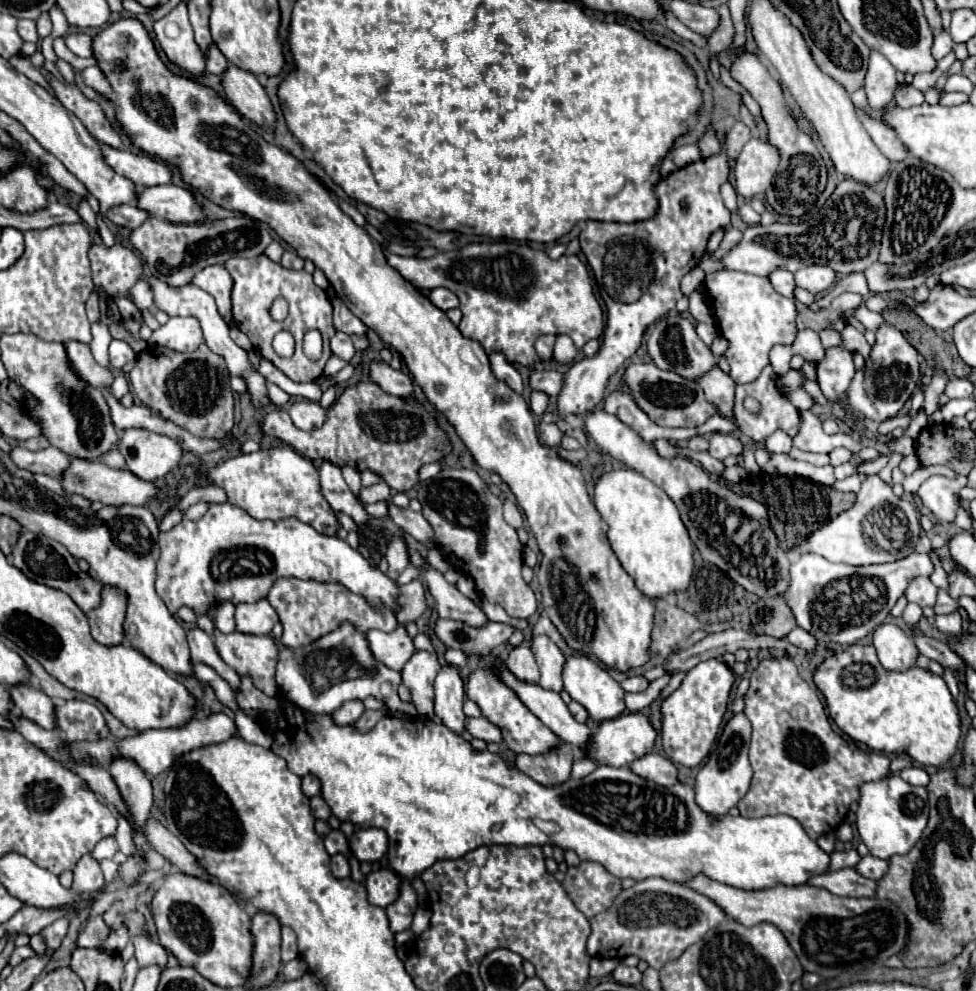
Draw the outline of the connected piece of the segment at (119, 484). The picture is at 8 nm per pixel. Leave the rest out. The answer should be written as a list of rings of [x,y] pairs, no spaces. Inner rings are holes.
[[[72,459],[72,465],[62,475],[62,485],[68,493],[78,493],[90,501],[100,501],[104,505],[148,505],[152,499],[158,497],[158,489],[154,483],[148,483],[144,479],[138,479],[128,469],[112,469],[104,465],[102,461],[84,461],[84,459]]]

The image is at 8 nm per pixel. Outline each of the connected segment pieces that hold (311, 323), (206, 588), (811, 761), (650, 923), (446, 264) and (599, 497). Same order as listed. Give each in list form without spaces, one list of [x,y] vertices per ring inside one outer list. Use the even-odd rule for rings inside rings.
[[[266,255],[254,257],[254,259],[240,259],[234,257],[224,265],[232,279],[234,279],[234,291],[232,291],[232,315],[234,315],[234,323],[236,327],[248,335],[248,339],[252,341],[254,349],[260,351],[262,357],[270,359],[284,375],[288,375],[292,381],[304,383],[304,381],[314,381],[316,377],[322,375],[326,361],[330,359],[332,351],[330,351],[330,339],[332,333],[336,333],[334,325],[332,325],[332,303],[328,299],[328,295],[318,289],[312,281],[312,275],[302,271],[294,271],[294,269],[284,269],[280,263],[274,263],[272,259],[268,259]],[[276,297],[284,297],[288,301],[288,317],[280,323],[272,321],[268,315],[268,309],[272,305],[272,301]],[[310,329],[318,329],[324,337],[324,353],[320,357],[320,361],[310,361],[304,353],[302,353],[302,337],[306,331]],[[278,331],[288,331],[294,335],[296,339],[296,349],[294,355],[284,359],[278,357],[272,349],[272,337]]]
[[[222,503],[222,505],[210,505],[208,513],[198,519],[190,521],[182,517],[178,525],[174,525],[170,531],[160,533],[160,559],[158,559],[158,579],[156,579],[156,593],[166,603],[172,615],[180,607],[190,607],[198,617],[206,615],[212,607],[216,607],[222,601],[230,601],[234,605],[238,603],[252,603],[266,599],[268,589],[274,585],[276,577],[296,577],[296,579],[312,579],[320,583],[336,581],[350,589],[352,593],[364,597],[368,605],[374,609],[388,609],[396,613],[398,609],[398,585],[390,577],[386,577],[378,567],[374,567],[368,559],[362,557],[360,551],[352,549],[346,541],[338,537],[326,537],[316,533],[310,525],[300,523],[298,519],[290,517],[286,521],[258,521],[252,519],[248,513],[244,513],[240,507]],[[216,557],[222,557],[222,561],[214,561]]]
[[[788,655],[780,659],[764,659],[758,669],[752,671],[744,713],[752,723],[750,763],[754,769],[752,785],[738,803],[740,815],[744,817],[764,817],[778,813],[790,815],[800,821],[808,837],[816,841],[820,835],[830,833],[826,831],[826,825],[830,829],[836,829],[842,823],[842,817],[848,813],[850,803],[860,799],[858,787],[864,781],[880,781],[880,777],[888,777],[888,765],[891,763],[888,756],[862,751],[854,741],[832,731],[818,695],[808,687],[806,681],[800,679],[798,669]]]
[[[650,877],[634,883],[622,891],[616,901],[596,917],[590,919],[592,933],[588,937],[586,953],[598,959],[622,959],[636,955],[650,967],[660,969],[668,959],[676,959],[704,937],[710,929],[720,925],[726,913],[706,895],[660,877]]]
[[[496,241],[496,243],[468,243],[466,247],[450,253],[438,253],[432,259],[416,259],[416,257],[400,257],[388,255],[388,263],[414,287],[432,289],[446,287],[460,299],[462,321],[458,325],[460,333],[468,339],[478,341],[486,353],[500,351],[512,365],[532,367],[538,363],[538,353],[534,343],[542,335],[568,335],[572,337],[578,349],[584,347],[588,339],[596,339],[602,335],[604,321],[602,309],[592,293],[590,275],[584,263],[572,255],[562,255],[560,259],[550,259],[544,251],[532,249],[528,245],[520,245],[514,241]]]
[[[612,469],[598,477],[594,505],[608,523],[612,551],[644,595],[656,599],[670,591],[686,591],[694,571],[694,547],[674,501],[660,487],[632,469]]]

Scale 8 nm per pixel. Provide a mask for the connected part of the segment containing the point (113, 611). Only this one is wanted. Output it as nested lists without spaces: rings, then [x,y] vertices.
[[[106,585],[102,591],[100,607],[86,613],[92,637],[106,647],[120,645],[124,641],[124,629],[122,629],[124,613],[126,613],[126,597],[118,593],[118,589]]]

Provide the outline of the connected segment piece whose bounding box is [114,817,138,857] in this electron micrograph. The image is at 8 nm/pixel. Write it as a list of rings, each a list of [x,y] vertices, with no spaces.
[[[124,817],[118,819],[118,831],[116,831],[114,837],[116,837],[116,841],[118,841],[118,845],[120,845],[120,851],[122,851],[124,855],[136,857],[138,849],[136,849],[136,843],[134,843],[134,829],[130,827],[130,823],[128,823]]]

